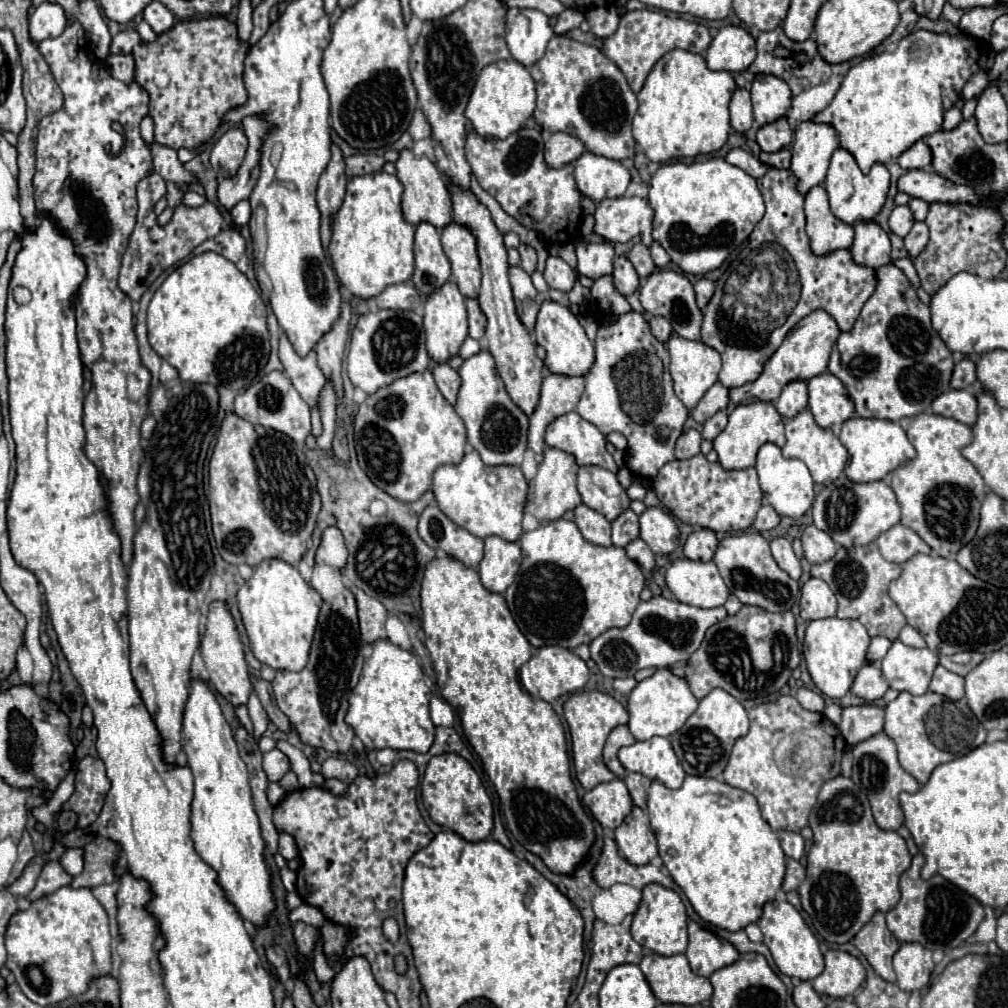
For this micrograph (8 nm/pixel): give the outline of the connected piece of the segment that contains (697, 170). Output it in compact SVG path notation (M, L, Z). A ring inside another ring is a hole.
M722 158L662 166L650 180L648 202L654 210L652 238L684 274L696 276L720 268L764 216L756 180Z

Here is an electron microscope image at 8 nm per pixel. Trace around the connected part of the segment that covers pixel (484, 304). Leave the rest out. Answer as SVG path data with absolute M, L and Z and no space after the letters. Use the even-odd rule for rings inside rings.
M448 184L448 192L454 202L454 222L462 228L468 228L474 234L478 244L478 258L482 266L482 286L480 286L478 302L484 316L488 318L488 324L486 324L488 350L496 360L498 374L504 380L506 392L510 394L512 402L526 416L530 416L534 412L534 406L538 406L538 390L542 386L544 362L536 356L536 346L516 314L512 286L508 282L508 250L504 246L504 236L496 228L490 210L476 198L472 190L458 190L458 186Z

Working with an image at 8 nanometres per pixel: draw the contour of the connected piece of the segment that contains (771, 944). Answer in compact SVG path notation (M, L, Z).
M768 902L764 906L762 918L758 920L758 926L764 934L764 944L770 948L772 958L782 974L798 980L814 980L822 972L824 956L818 948L818 942L810 928L804 924L800 912L790 902Z

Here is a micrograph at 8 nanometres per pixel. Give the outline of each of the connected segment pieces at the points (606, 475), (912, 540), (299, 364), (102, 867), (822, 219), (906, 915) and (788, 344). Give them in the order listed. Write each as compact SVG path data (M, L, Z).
M582 466L578 470L578 492L582 502L592 510L598 510L608 522L618 518L622 510L630 508L630 498L620 486L614 472L600 466Z
M896 524L890 530L886 530L884 534L878 536L876 540L882 556L890 562L896 564L904 564L908 562L914 554L932 554L932 548L910 528Z
M286 334L280 336L280 360L284 364L284 372L290 378L292 386L298 390L298 394L306 400L306 404L316 406L318 394L326 382L322 370L318 370L318 360L314 358L314 350L306 358L298 356L294 348L290 346L290 340Z
M94 838L84 846L84 872L72 880L72 888L96 888L114 882L114 864L118 860L118 844L108 838Z
M816 186L806 194L806 234L816 256L828 256L836 250L848 250L854 242L854 228L836 220L828 208L824 186Z
M916 854L912 858L912 866L900 876L900 902L886 914L888 930L898 938L898 942L918 942L928 950L950 950L966 942L968 936L976 932L980 922L984 920L984 908L976 898L950 884L942 876L932 876L930 880L920 878L920 870L924 866L924 856Z
M814 310L812 314L802 318L790 330L790 334L784 338L782 346L766 362L764 372L760 374L760 378L756 382L748 382L740 388L730 390L730 404L738 406L738 404L742 404L744 400L750 400L750 398L764 400L764 402L774 402L780 396L780 392L786 384L796 382L796 380L808 382L810 378L824 374L828 370L828 358L830 358L832 344L836 342L838 336L840 336L840 328L838 328L836 320L826 310Z

